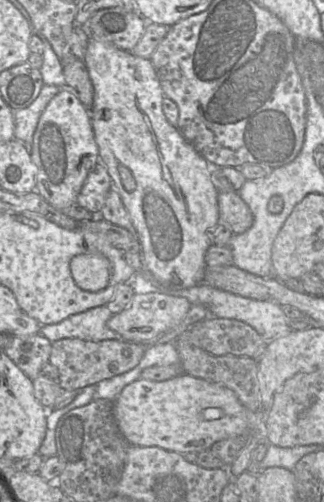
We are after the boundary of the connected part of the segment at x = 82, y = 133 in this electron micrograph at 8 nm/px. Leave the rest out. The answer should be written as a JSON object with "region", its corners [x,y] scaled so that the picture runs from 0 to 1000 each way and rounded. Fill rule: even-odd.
{"region":[[[191,173],[148,205],[90,293],[111,329],[111,380],[182,420],[231,408],[275,343],[306,321],[306,301],[278,225],[216,177]]]}

